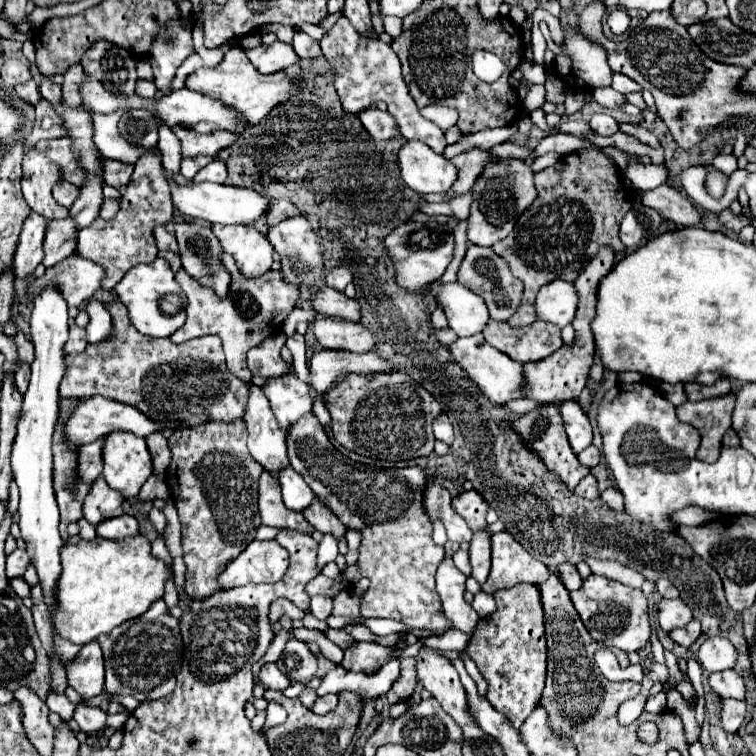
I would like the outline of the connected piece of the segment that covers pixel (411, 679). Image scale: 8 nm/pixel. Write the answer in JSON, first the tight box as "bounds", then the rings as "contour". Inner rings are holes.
{"bounds":[388,657,416,703],"contour":[[[404,657],[400,659],[400,677],[396,681],[396,689],[400,695],[388,695],[388,703],[400,703],[410,699],[410,693],[416,689],[416,659],[414,657]]]}

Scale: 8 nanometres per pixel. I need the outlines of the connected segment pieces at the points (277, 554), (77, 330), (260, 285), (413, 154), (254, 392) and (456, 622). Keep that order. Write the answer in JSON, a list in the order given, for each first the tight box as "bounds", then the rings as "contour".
[{"bounds":[218,541,288,589],"contour":[[[252,541],[218,577],[222,589],[246,583],[276,583],[288,569],[288,553],[276,541]]]},{"bounds":[64,325,88,355],"contour":[[[76,325],[70,327],[70,337],[68,337],[66,345],[64,345],[66,355],[70,355],[70,353],[80,353],[86,345],[88,345],[88,343],[86,343],[86,331],[84,331],[82,327],[76,327]]]},{"bounds":[170,253,298,381],"contour":[[[228,253],[222,255],[222,263],[228,267],[228,273],[230,273],[230,293],[224,299],[220,299],[212,289],[198,285],[198,281],[194,281],[194,277],[190,277],[184,269],[176,273],[176,281],[180,283],[182,291],[188,297],[188,305],[186,305],[188,319],[184,327],[178,329],[170,339],[174,343],[184,343],[204,335],[218,335],[224,345],[228,369],[242,381],[250,381],[252,373],[246,367],[246,353],[254,345],[260,345],[266,337],[280,331],[280,325],[284,323],[284,319],[292,313],[292,309],[296,309],[298,287],[286,285],[282,281],[280,271],[268,271],[258,279],[246,279],[238,271],[234,259]]]},{"bounds":[398,141,458,193],"contour":[[[408,141],[398,151],[402,181],[416,193],[444,193],[458,179],[458,169],[420,141]]]},{"bounds":[244,385,290,473],"contour":[[[252,385],[250,399],[244,415],[246,427],[248,427],[248,449],[250,455],[272,473],[278,473],[280,469],[286,469],[290,465],[286,455],[286,443],[284,433],[278,429],[278,421],[270,409],[270,403],[260,387]]]},{"bounds":[436,557,480,635],"contour":[[[446,557],[436,573],[436,591],[440,593],[444,615],[450,621],[452,629],[458,629],[466,635],[474,633],[474,625],[480,621],[478,613],[464,601],[464,581],[466,575],[456,569],[452,557]]]}]

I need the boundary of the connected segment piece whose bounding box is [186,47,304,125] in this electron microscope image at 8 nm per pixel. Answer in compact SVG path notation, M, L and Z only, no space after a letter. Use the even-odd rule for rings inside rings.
M232 47L218 67L200 69L200 71L188 75L186 89L192 89L192 91L208 95L208 97L222 99L226 105L240 111L250 125L256 125L274 107L278 107L278 105L286 103L290 97L298 95L304 89L304 79L294 79L286 71L278 71L278 73L272 73L272 75L262 75L254 69L254 65L250 65L250 61L246 61L246 55L240 47Z

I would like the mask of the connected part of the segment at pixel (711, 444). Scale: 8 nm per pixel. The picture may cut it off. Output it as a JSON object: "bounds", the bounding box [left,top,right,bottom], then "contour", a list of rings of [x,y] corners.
{"bounds":[676,395,734,463],"contour":[[[734,395],[706,399],[706,401],[686,401],[676,407],[676,415],[682,423],[688,423],[698,429],[702,443],[696,453],[700,461],[714,463],[718,459],[722,437],[726,429],[732,425],[732,409],[734,409]]]}

